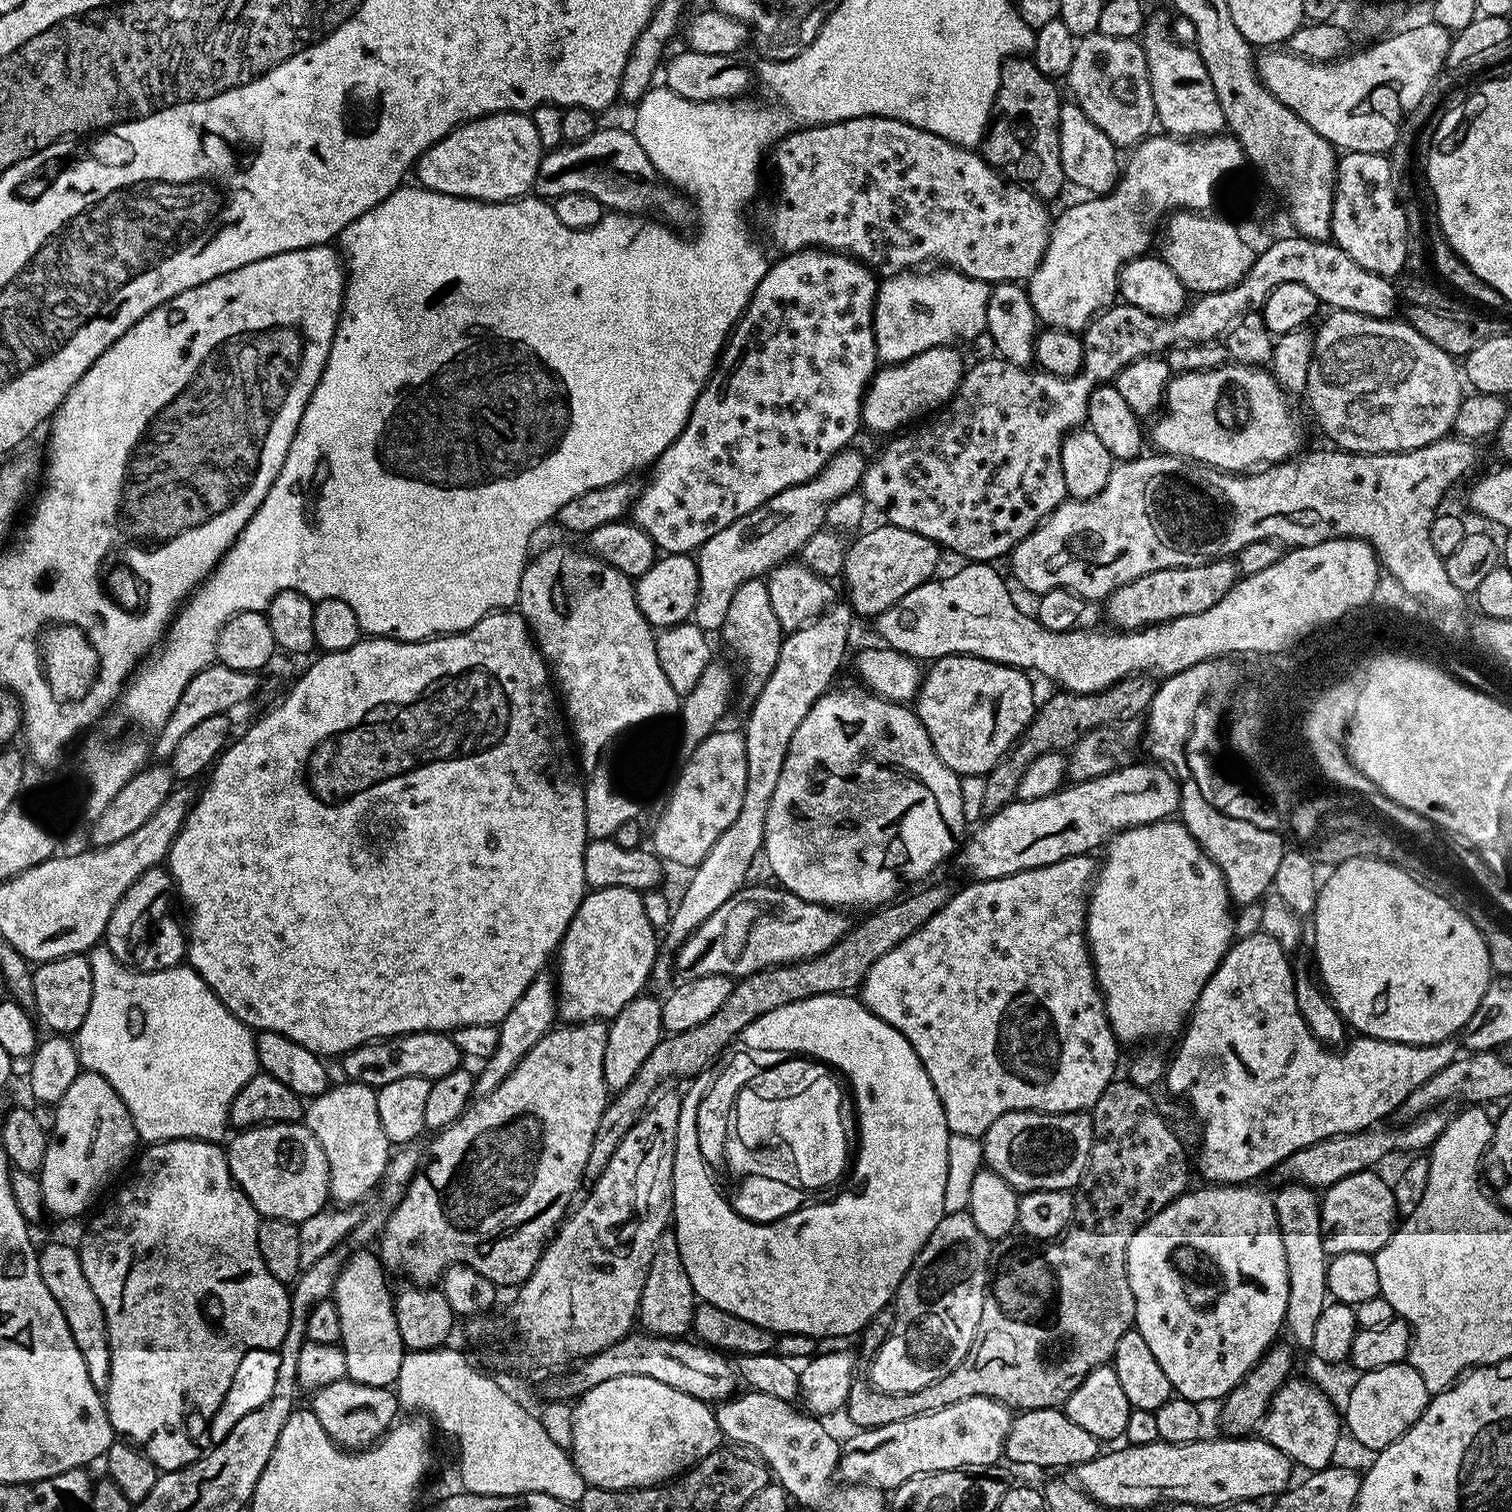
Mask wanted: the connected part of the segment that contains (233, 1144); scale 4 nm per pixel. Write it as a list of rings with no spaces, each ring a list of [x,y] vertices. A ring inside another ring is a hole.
[[[303,1123],[290,1124],[260,1124],[257,1128],[246,1128],[235,1133],[229,1144],[226,1144],[226,1155],[230,1174],[234,1182],[250,1198],[254,1210],[261,1217],[269,1220],[285,1220],[299,1226],[306,1218],[314,1218],[314,1214],[323,1212],[329,1203],[328,1195],[328,1163],[326,1154],[322,1154],[322,1146],[310,1134]]]

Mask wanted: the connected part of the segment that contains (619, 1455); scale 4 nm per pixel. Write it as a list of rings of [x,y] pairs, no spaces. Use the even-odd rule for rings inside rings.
[[[631,1376],[630,1378],[610,1378],[610,1382],[598,1382],[594,1390],[586,1390],[586,1394],[582,1394],[580,1399],[575,1401],[572,1413],[574,1414],[574,1438],[570,1455],[578,1474],[582,1474],[585,1485],[615,1492],[622,1492],[625,1488],[650,1488],[665,1483],[693,1468],[702,1458],[721,1451],[723,1444],[720,1443],[725,1443],[726,1440],[718,1426],[711,1403],[694,1398],[690,1394],[682,1394],[682,1390],[674,1390],[674,1386],[666,1386],[666,1382],[657,1382],[655,1378]]]

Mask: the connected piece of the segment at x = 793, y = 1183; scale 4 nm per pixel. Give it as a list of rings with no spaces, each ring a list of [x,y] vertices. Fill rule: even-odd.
[[[769,1132],[763,1140],[757,1141],[757,1144],[748,1144],[747,1141],[742,1139],[742,1142],[738,1144],[738,1140],[732,1140],[734,1146],[742,1146],[744,1150],[744,1158],[746,1158],[746,1150],[748,1148],[766,1148],[766,1150],[786,1150],[790,1148],[790,1157],[788,1160],[788,1166],[786,1166],[786,1158],[782,1158],[780,1162],[776,1160],[774,1154],[758,1154],[758,1158],[764,1158],[764,1160],[756,1160],[754,1162],[758,1172],[754,1175],[743,1175],[738,1181],[739,1184],[734,1190],[733,1196],[730,1196],[730,1203],[732,1208],[738,1215],[746,1217],[747,1220],[754,1221],[756,1224],[769,1224],[772,1221],[781,1220],[783,1217],[789,1216],[794,1210],[801,1208],[807,1203],[808,1194],[805,1190],[805,1183],[802,1178],[799,1177],[799,1164],[797,1164],[795,1152],[792,1150],[792,1144],[788,1143],[788,1140],[784,1139],[784,1136],[780,1135],[780,1132]],[[774,1166],[774,1172],[772,1168]],[[765,1174],[774,1174],[774,1181],[772,1176],[765,1176]]]

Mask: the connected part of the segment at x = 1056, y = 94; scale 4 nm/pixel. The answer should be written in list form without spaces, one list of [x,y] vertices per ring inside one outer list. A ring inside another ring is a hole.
[[[1020,54],[1008,57],[1000,71],[988,131],[978,145],[978,151],[987,164],[997,170],[1016,168],[1015,175],[1027,182],[1044,202],[1052,202],[1066,188],[1060,153],[1062,97],[1056,84],[1057,81],[1044,74],[1032,58]]]

